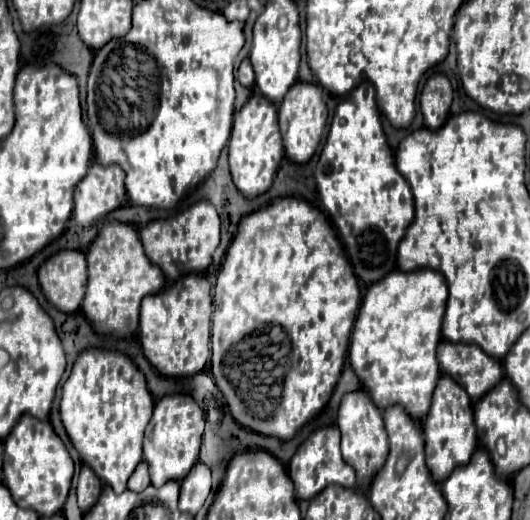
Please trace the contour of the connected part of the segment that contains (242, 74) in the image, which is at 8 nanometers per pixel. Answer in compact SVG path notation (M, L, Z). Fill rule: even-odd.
M245 58L237 70L237 80L241 82L241 86L253 86L253 80L255 80L255 74L253 74L253 68L251 68L251 62Z

